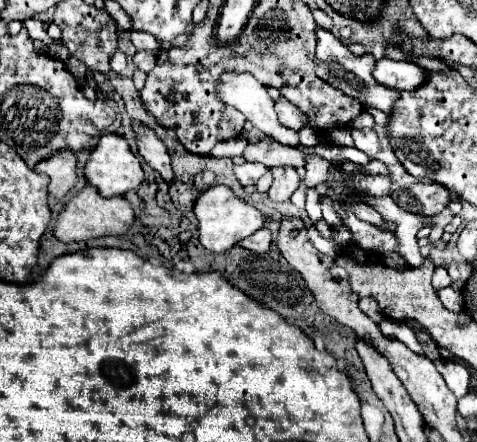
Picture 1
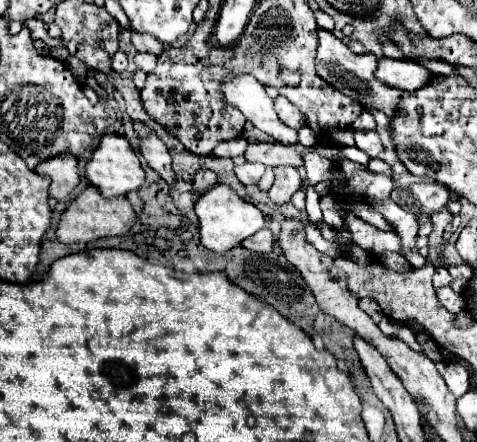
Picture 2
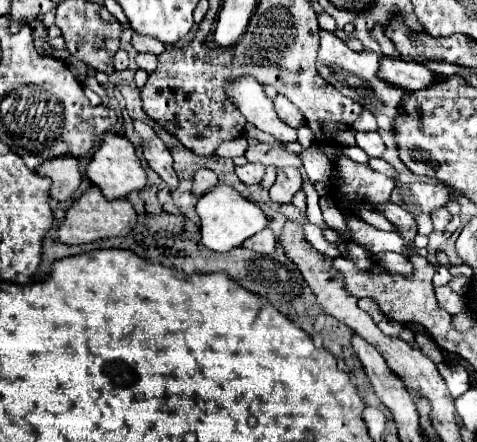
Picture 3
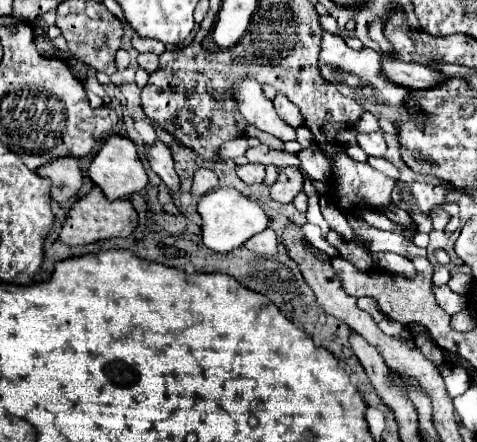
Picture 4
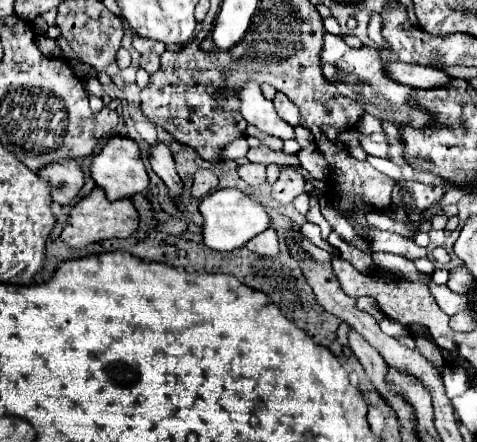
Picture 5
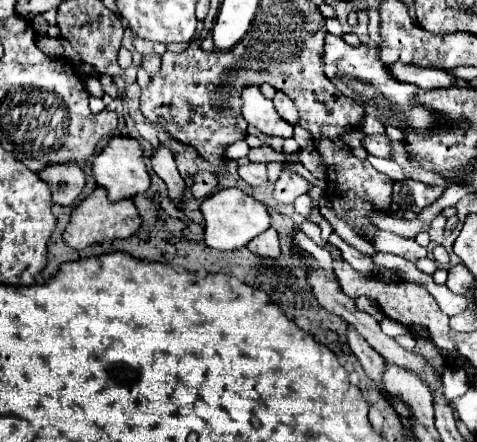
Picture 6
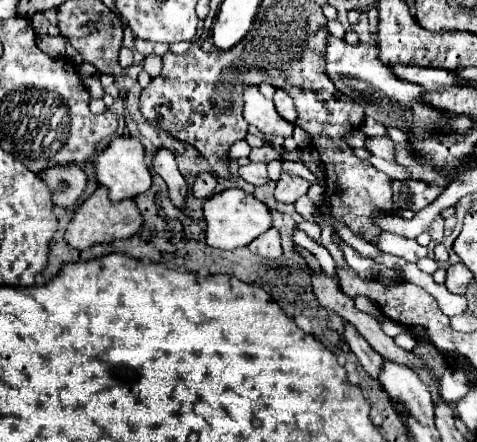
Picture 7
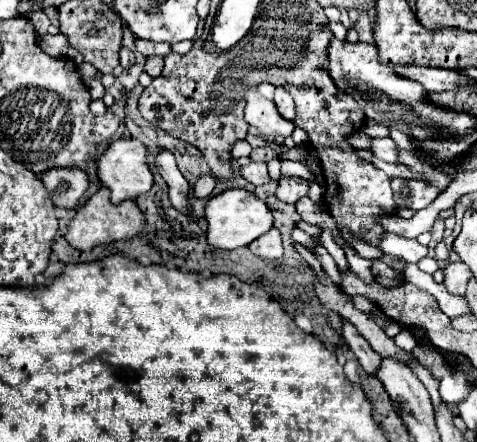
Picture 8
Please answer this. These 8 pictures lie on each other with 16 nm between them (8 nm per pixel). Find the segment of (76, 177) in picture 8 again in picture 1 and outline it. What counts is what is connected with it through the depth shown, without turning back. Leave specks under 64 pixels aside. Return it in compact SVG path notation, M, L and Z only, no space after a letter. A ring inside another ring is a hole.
M60 150L34 166L36 172L48 174L48 192L56 198L62 198L76 182L76 156L68 150Z

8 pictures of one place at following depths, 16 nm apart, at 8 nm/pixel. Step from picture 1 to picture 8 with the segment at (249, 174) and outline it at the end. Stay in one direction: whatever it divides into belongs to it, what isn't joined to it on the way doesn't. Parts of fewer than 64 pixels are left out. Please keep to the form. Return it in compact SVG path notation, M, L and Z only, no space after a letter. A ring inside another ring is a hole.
M250 162L248 166L242 166L240 168L240 174L252 182L254 186L262 186L266 182L270 182L268 178L268 172L266 172L266 164L260 164L260 162Z

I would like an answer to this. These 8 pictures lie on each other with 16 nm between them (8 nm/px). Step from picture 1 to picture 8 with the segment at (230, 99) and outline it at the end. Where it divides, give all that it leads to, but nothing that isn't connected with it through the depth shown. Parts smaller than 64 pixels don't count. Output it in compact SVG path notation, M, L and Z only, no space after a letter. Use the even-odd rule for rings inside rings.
M250 88L246 90L244 94L244 120L258 128L260 134L266 136L266 140L272 140L276 136L290 136L292 130L294 130L294 124L284 120L278 110L276 110L276 104L272 100L266 100L262 98L256 88Z

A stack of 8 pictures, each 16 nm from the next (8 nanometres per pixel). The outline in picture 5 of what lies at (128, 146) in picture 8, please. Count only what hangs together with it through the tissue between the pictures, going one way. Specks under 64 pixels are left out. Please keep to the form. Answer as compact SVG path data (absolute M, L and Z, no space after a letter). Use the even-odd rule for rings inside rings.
M110 136L108 138L104 148L94 156L94 160L90 164L90 176L106 192L108 200L130 198L132 194L144 192L148 188L148 182L150 182L146 168L144 168L144 162L140 158L138 144L130 138L124 138L124 136Z

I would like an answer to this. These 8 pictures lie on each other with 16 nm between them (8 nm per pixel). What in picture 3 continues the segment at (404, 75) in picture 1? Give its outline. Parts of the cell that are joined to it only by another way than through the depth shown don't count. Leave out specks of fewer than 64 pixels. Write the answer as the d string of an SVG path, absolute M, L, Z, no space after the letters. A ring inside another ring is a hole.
M382 58L376 76L380 76L380 80L384 80L386 84L412 92L424 88L424 84L432 84L434 72L430 72L426 66L418 62Z

